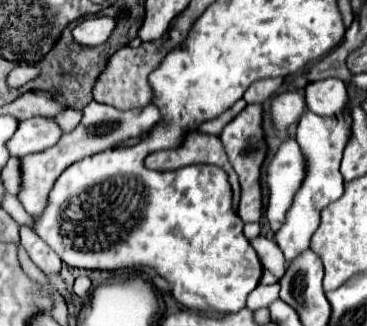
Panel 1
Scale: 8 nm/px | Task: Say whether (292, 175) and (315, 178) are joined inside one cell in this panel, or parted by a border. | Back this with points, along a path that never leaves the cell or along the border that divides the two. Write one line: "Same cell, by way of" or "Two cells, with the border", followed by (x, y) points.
Two cells, with the border (275, 233), (284, 224), (286, 214), (305, 176), (304, 155), (293, 135)

